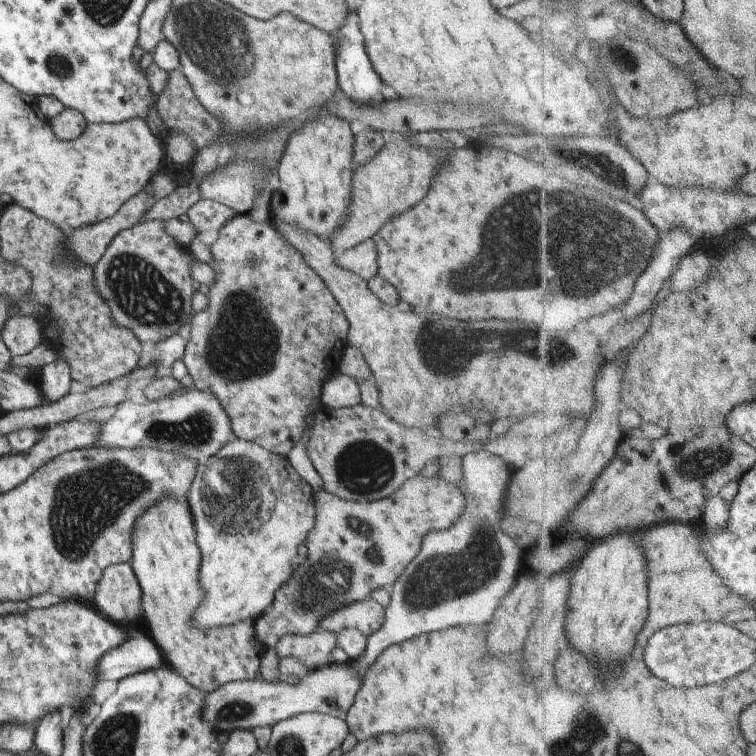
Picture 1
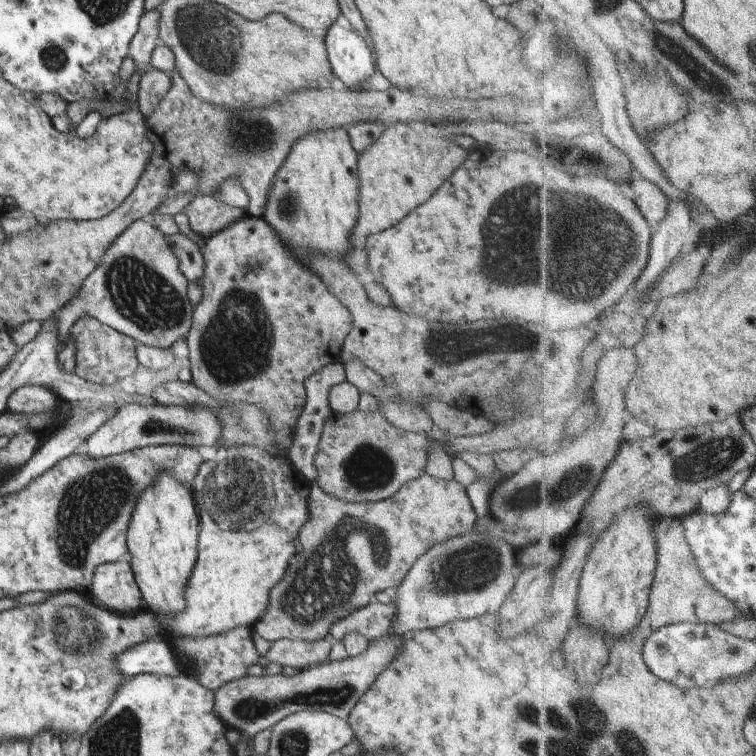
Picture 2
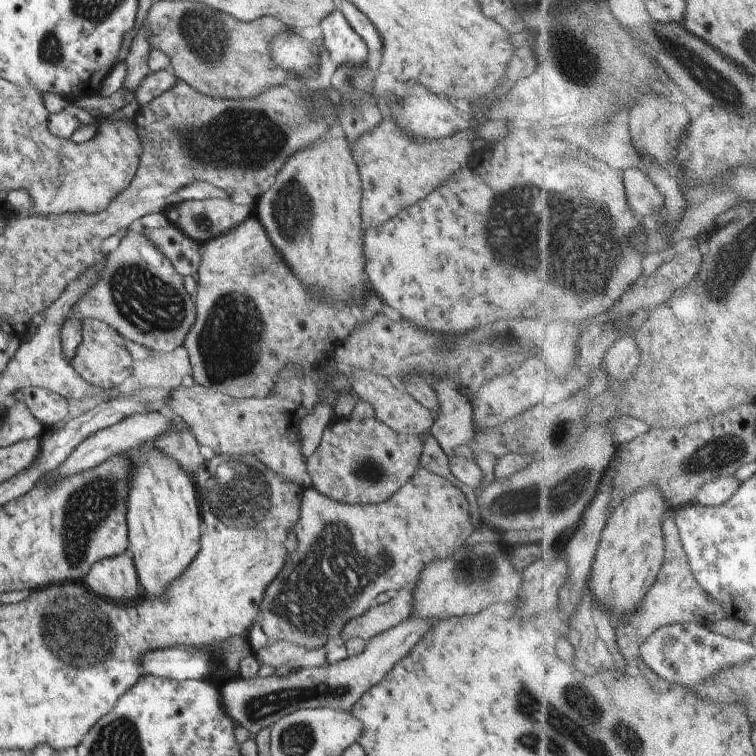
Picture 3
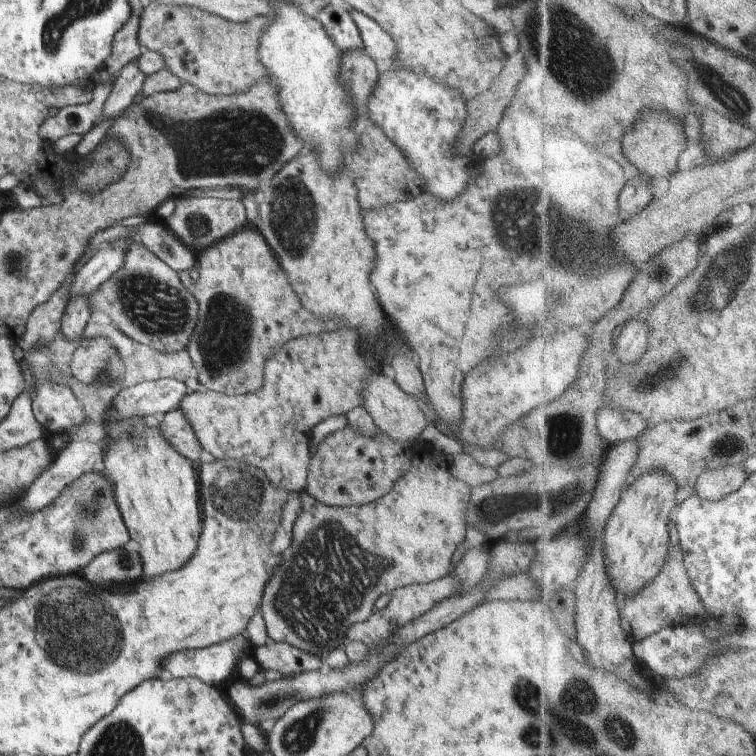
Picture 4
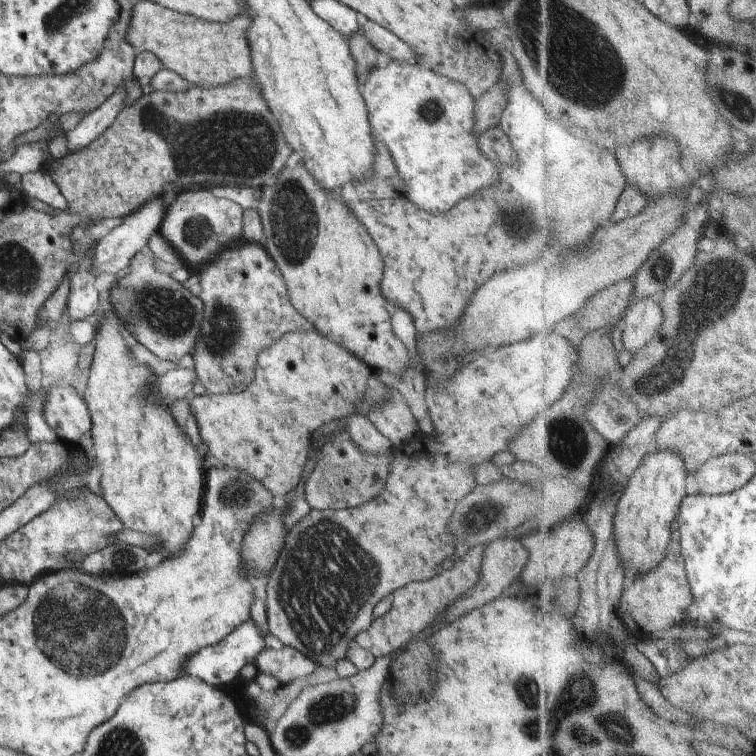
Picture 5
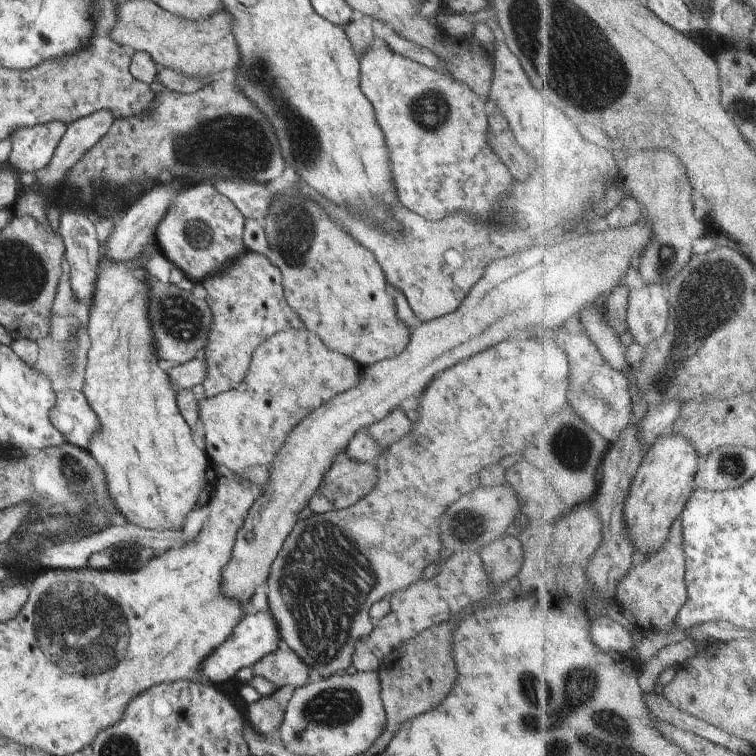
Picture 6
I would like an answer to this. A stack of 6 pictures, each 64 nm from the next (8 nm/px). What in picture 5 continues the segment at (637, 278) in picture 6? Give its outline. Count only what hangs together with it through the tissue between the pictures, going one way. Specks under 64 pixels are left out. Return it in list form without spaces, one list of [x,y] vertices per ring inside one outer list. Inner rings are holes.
[[[662,296],[646,300],[634,300],[621,326],[624,348],[634,355],[648,346],[664,324],[664,310],[660,306]]]

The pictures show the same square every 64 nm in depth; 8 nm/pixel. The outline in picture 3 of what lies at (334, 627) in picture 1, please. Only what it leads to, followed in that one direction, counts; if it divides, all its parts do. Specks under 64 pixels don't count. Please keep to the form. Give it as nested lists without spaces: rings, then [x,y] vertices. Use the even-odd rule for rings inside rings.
[[[411,588],[400,589],[397,598],[384,604],[374,603],[363,615],[350,619],[338,637],[343,641],[360,637],[368,642],[372,637],[408,620],[412,609]]]

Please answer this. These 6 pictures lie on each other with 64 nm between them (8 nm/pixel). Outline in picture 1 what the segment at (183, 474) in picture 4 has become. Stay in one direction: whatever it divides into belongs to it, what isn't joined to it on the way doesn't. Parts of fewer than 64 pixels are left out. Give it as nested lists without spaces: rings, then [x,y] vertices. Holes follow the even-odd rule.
[[[169,495],[166,499],[163,497],[156,505],[153,505],[149,509],[145,509],[144,513],[141,513],[141,517],[137,520],[137,525],[135,526],[135,533],[133,534],[133,557],[130,560],[134,574],[140,583],[142,589],[142,610],[144,610],[144,620],[150,628],[150,634],[152,634],[152,640],[156,642],[156,646],[160,648],[163,658],[168,660],[170,668],[183,676],[192,686],[203,690],[205,693],[215,691],[218,687],[222,685],[234,682],[234,681],[254,681],[255,674],[258,672],[261,666],[261,658],[263,654],[267,651],[268,648],[265,647],[265,644],[259,639],[259,636],[256,634],[254,620],[244,619],[241,622],[234,623],[233,625],[216,627],[211,629],[200,629],[190,626],[190,618],[192,618],[192,612],[203,603],[205,599],[205,590],[201,587],[201,582],[199,579],[199,572],[201,567],[201,550],[196,542],[196,532],[195,524],[193,523],[193,514],[191,513],[191,508],[189,507],[188,500],[178,501],[173,495]]]

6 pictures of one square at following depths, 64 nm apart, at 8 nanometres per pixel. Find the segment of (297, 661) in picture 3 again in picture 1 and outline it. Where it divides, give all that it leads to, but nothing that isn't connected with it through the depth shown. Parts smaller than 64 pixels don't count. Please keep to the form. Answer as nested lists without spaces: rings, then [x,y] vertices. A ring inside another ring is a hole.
[[[318,627],[307,635],[284,635],[274,648],[279,660],[296,657],[309,667],[317,668],[332,664],[331,654],[337,644],[335,632]]]

